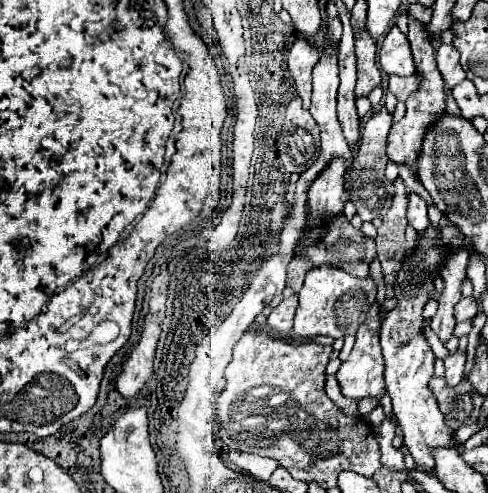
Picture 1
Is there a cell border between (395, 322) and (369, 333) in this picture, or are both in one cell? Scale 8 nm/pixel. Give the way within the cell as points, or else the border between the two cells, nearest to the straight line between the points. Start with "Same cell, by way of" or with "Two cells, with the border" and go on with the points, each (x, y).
Two cells, with the border (382, 323), (380, 329), (380, 345), (382, 348), (382, 355), (384, 358), (385, 365), (384, 379), (386, 391)

